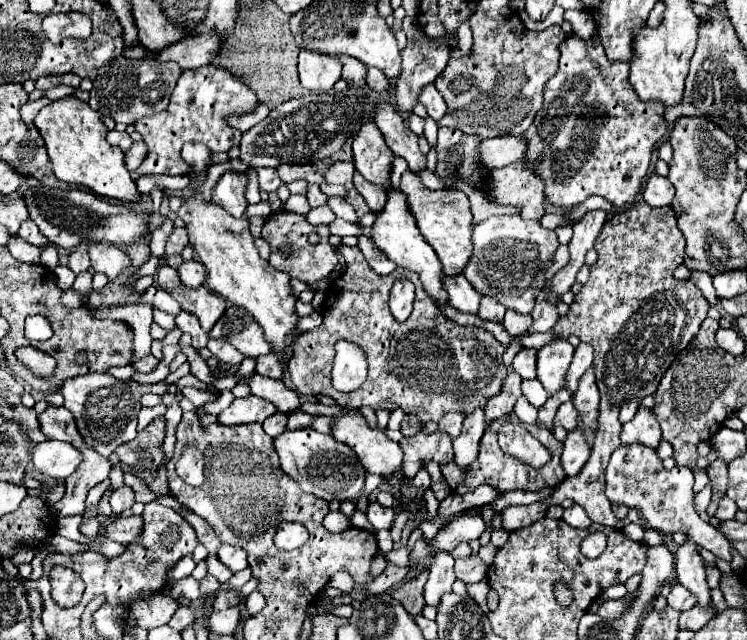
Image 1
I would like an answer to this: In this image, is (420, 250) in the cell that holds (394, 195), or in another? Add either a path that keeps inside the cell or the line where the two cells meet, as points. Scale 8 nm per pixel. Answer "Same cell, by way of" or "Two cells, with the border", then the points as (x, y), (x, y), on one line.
Same cell, by way of (415, 244)

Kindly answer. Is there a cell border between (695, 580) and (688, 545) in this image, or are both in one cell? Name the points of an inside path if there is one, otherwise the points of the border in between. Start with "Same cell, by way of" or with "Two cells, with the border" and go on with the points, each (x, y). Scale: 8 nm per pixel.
Same cell, by way of (690, 577)

